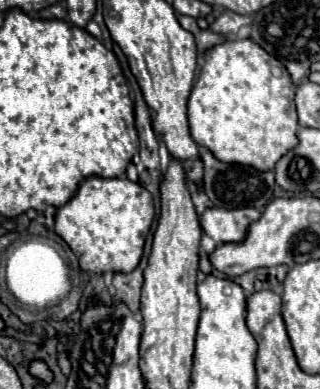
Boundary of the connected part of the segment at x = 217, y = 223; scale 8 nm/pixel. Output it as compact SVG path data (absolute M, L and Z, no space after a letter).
M251 206L247 208L207 208L199 222L205 234L209 234L215 242L241 242L247 234L249 222L257 220L259 212Z

